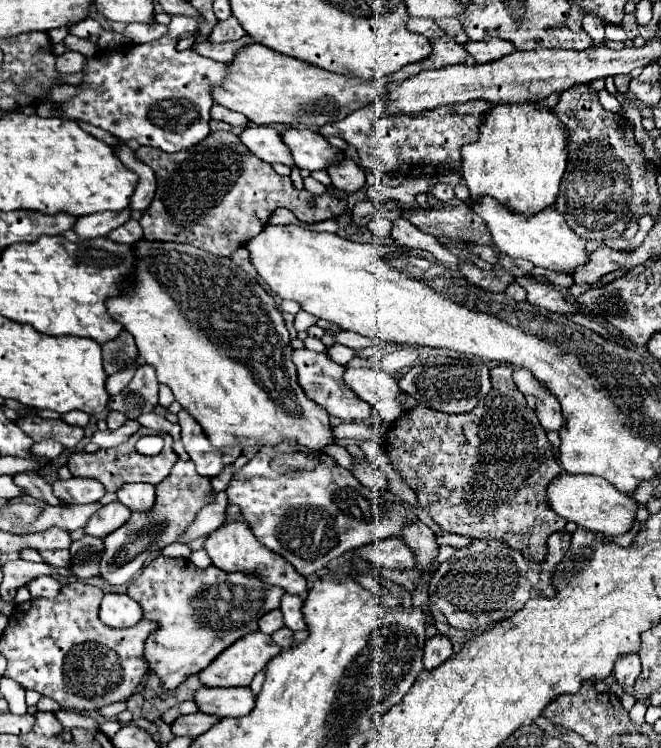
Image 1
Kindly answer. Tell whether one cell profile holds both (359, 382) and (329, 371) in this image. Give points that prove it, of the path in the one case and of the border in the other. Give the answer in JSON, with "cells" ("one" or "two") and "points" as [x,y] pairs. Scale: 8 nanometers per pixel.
{"cells":"two","points":[[349,367],[344,372],[344,382],[362,400],[370,404],[374,413]]}

